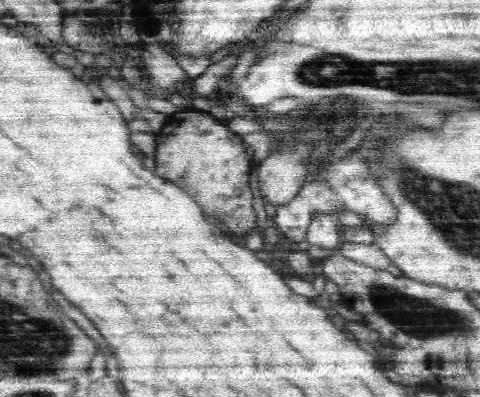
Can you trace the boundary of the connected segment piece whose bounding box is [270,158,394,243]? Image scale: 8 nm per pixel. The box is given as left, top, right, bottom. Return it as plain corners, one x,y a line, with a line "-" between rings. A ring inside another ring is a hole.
336,158
336,160
331,160
329,167
319,172
314,182
306,184
291,202
278,208
275,218
272,218
270,223
292,242
298,243
306,240
309,218
314,212
325,210
325,212
336,214
341,207
346,207
358,216
372,217
372,219
384,221
384,223
389,223
394,216
392,205
388,203
388,199
384,197
374,182
370,182
366,178
366,174
360,166
360,160
348,162
348,160

